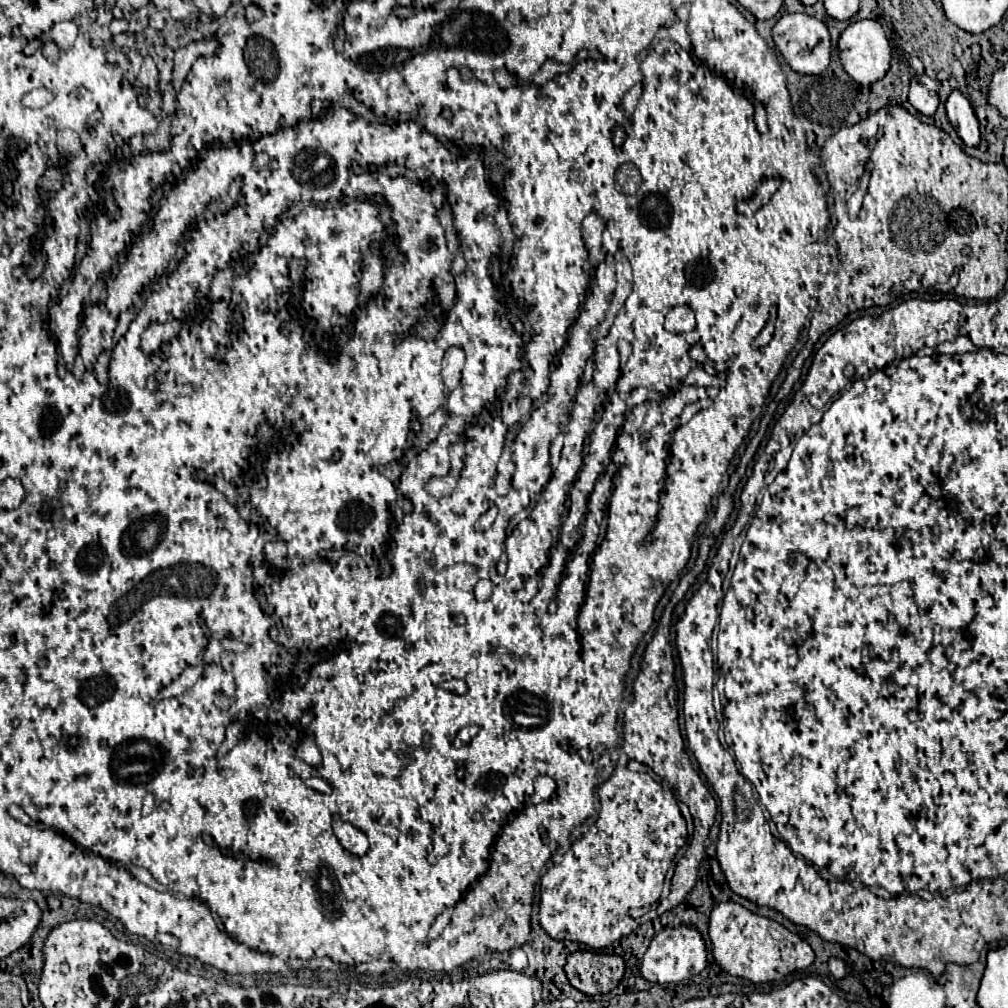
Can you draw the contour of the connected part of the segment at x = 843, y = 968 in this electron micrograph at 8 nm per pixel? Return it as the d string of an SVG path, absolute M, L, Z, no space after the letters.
M829 959L829 971L835 979L843 979L847 975L847 965L841 959Z

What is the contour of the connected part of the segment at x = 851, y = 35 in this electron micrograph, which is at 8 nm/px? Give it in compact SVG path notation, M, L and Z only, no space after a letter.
M873 19L851 23L841 33L841 37L837 41L837 49L839 49L839 59L841 59L843 69L847 71L847 75L851 79L855 79L861 85L871 85L871 83L883 79L885 73L889 71L891 47L889 47L889 41L887 41L881 25L877 21L873 21Z

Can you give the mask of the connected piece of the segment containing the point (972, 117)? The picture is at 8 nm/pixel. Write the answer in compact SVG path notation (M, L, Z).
M957 89L951 91L945 101L945 109L947 109L949 123L953 125L957 135L963 139L963 143L971 145L971 147L979 145L979 141L981 141L979 121L977 121L977 115L975 115L967 95Z

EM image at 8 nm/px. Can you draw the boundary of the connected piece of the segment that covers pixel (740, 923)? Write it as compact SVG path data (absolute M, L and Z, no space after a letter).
M733 901L715 905L713 917L709 921L709 939L713 947L713 957L719 967L753 983L783 979L797 969L809 967L815 959L813 949L799 935L791 933L773 919L751 913L749 909Z

